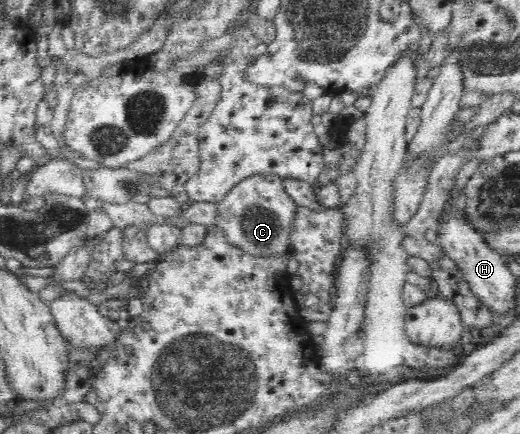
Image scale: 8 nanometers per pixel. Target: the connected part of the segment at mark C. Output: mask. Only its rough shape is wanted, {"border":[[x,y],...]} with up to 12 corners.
{"border":[[256,174],[212,225],[254,257],[289,257],[298,205],[284,179]]}

